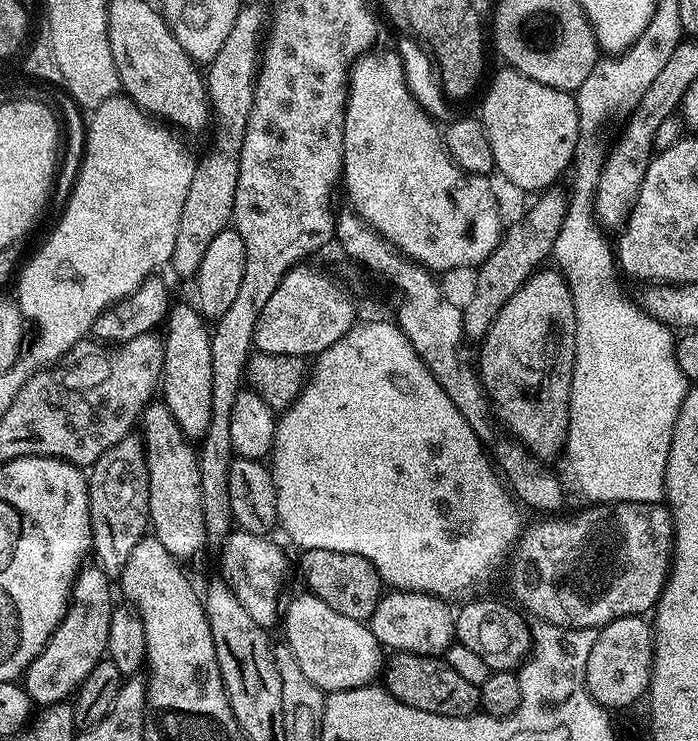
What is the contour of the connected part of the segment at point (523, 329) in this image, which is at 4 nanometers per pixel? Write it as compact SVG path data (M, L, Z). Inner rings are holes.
M537 270L532 273L527 282L521 286L514 294L514 298L510 298L510 302L506 302L506 306L502 306L502 310L498 310L498 318L494 318L494 322L490 326L487 336L484 337L480 348L480 364L478 363L478 375L480 383L484 385L484 394L490 405L491 415L509 432L513 441L519 442L537 461L548 462L544 460L552 460L556 455L565 451L568 442L568 423L570 422L570 394L572 393L572 371L576 365L576 302L572 298L572 289L568 286L568 281L564 279L559 271L544 272L545 270Z

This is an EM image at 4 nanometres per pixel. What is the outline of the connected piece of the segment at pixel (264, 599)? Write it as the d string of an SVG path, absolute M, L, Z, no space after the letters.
M233 530L228 535L228 541L222 546L222 564L224 566L223 575L229 584L232 585L234 594L238 598L238 602L242 602L242 606L246 606L246 614L250 614L250 618L254 618L254 622L258 622L258 626L262 626L266 630L272 630L278 624L278 608L276 612L276 599L280 596L280 587L284 584L284 579L288 576L288 560L284 557L284 552L276 544L271 544L271 539L263 536L255 536L249 532L241 532Z

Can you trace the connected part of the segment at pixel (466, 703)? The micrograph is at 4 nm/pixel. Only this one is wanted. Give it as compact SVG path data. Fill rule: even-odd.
M413 652L395 653L387 661L382 684L390 695L398 698L398 702L426 710L426 714L462 718L477 715L480 708L480 689L477 684L459 676L447 659L438 656L423 656Z

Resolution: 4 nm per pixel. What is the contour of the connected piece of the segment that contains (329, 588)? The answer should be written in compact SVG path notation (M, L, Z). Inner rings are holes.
M307 550L301 556L304 557L300 560L300 568L311 595L322 598L330 610L338 610L338 614L346 614L346 618L371 621L382 595L382 581L369 560L362 558L362 554L346 554L338 550Z

